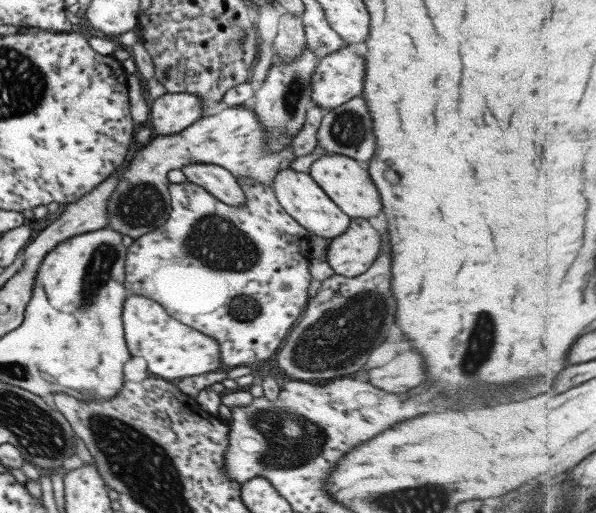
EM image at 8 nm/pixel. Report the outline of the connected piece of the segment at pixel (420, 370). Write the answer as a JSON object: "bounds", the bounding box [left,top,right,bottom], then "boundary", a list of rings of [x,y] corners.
{"bounds":[368,351,426,393],"boundary":[[[414,351],[398,354],[382,367],[368,371],[369,382],[390,393],[404,393],[421,385],[426,378],[425,359]]]}

